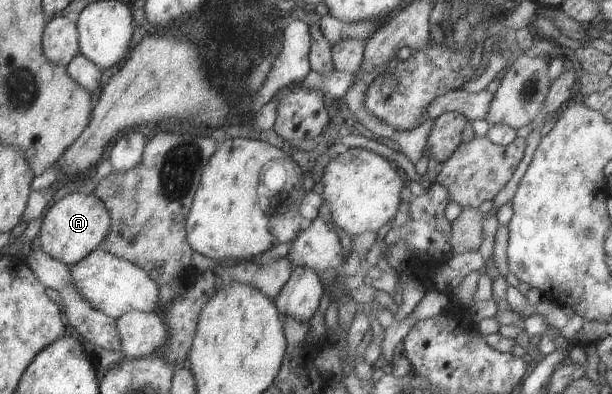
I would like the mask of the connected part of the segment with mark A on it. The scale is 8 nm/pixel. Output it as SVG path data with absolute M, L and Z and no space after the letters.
M85 190L67 194L57 200L42 217L40 234L35 243L54 259L58 259L66 265L74 265L93 249L98 248L105 235L108 235L110 216L96 195Z

